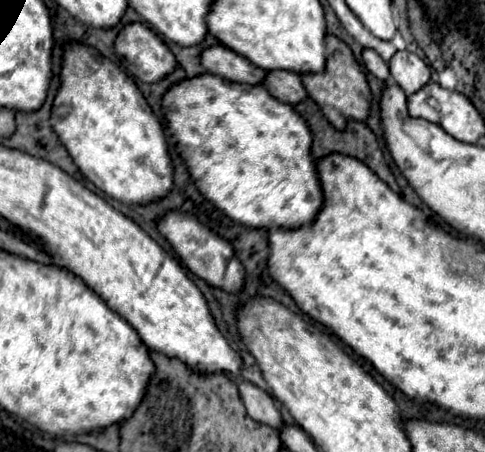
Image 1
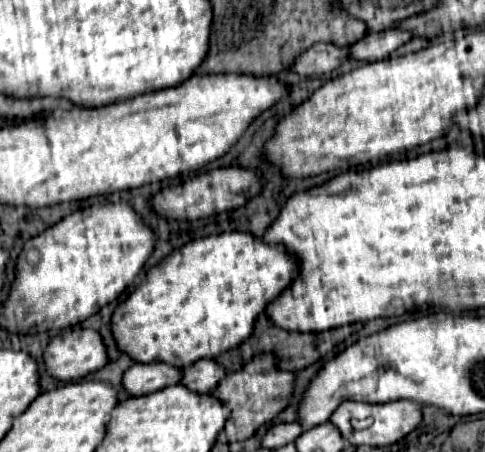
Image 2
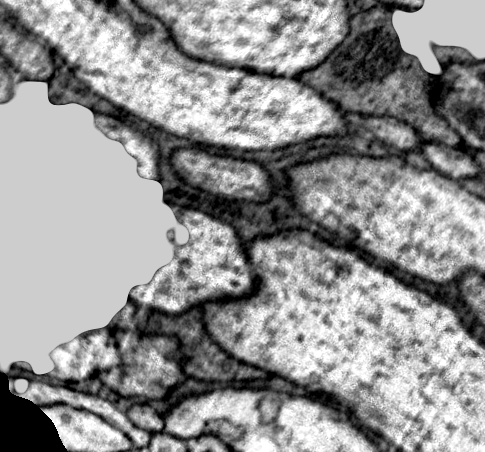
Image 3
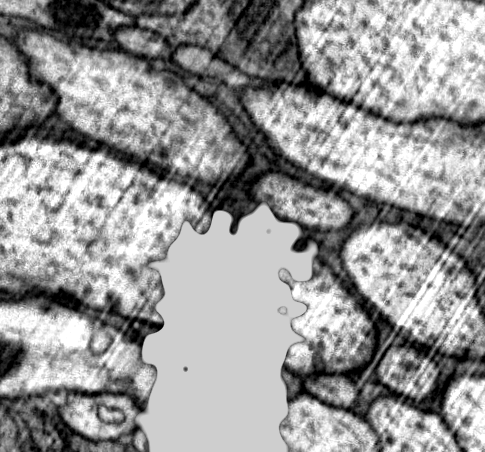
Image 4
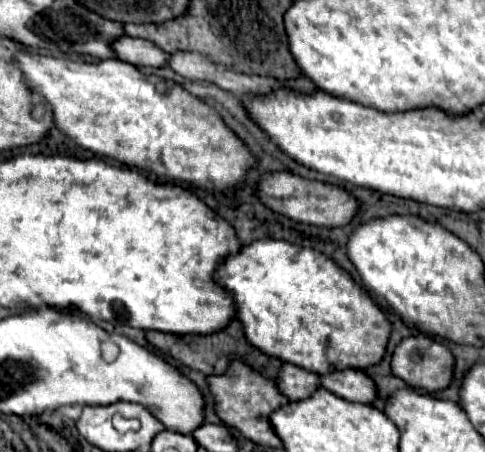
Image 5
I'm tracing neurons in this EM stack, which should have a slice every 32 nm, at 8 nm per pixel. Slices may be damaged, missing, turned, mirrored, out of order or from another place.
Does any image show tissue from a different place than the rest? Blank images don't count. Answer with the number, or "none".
none

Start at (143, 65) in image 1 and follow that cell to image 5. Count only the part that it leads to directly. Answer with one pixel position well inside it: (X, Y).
(426, 365)

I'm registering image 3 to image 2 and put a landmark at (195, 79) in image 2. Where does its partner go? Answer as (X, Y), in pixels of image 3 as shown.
(298, 81)

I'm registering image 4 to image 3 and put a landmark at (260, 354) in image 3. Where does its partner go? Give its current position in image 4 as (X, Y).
(144, 308)

